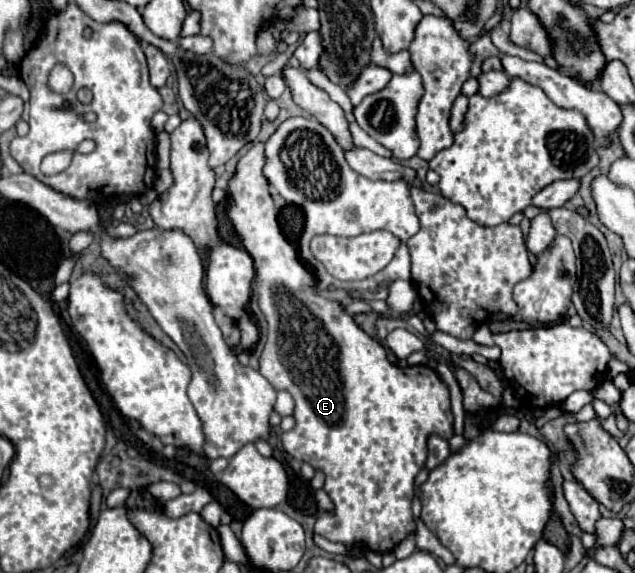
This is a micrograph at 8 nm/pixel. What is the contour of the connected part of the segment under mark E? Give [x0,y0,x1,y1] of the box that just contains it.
[227,144,453,554]

